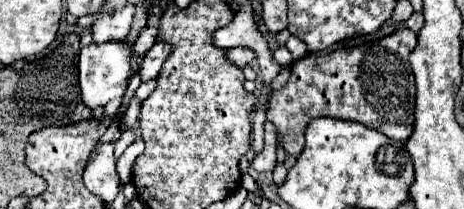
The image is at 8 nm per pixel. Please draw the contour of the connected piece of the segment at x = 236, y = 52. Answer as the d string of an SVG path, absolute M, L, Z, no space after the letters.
M236 47L228 50L227 57L234 65L243 69L256 58L256 54L251 49Z

